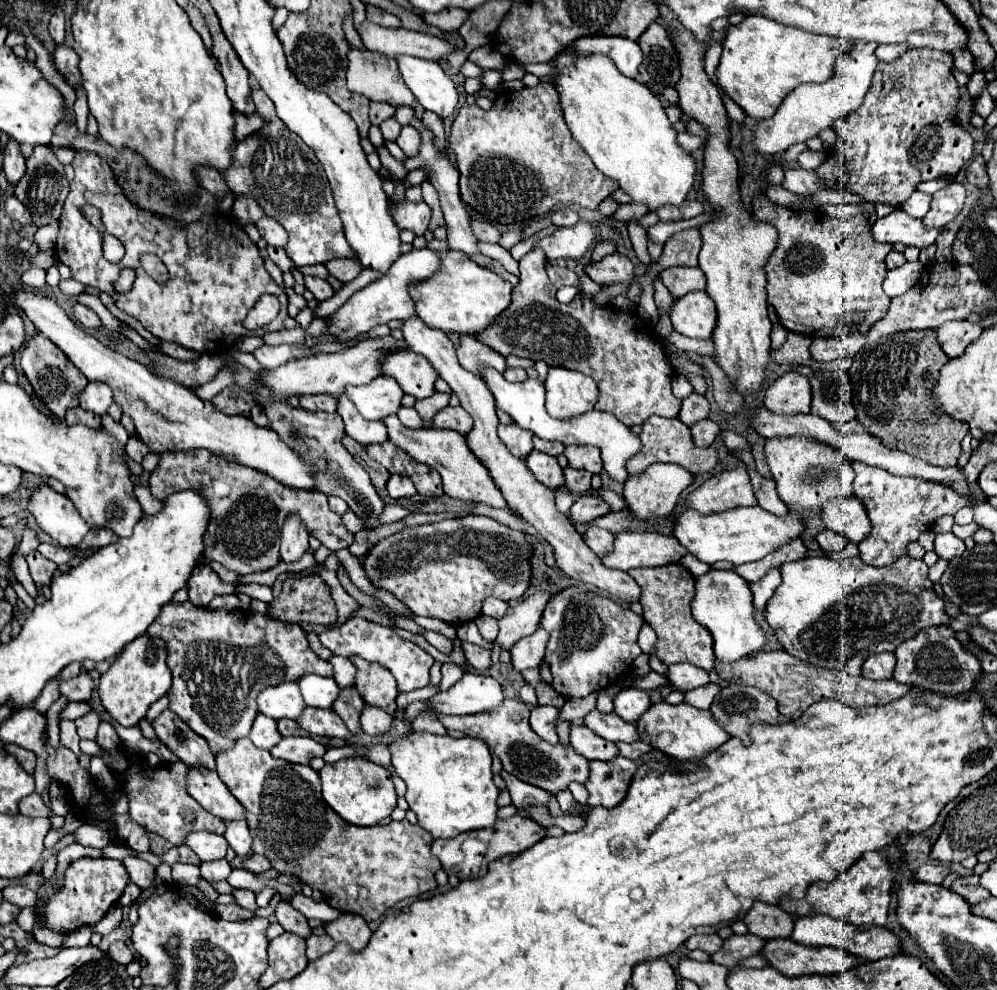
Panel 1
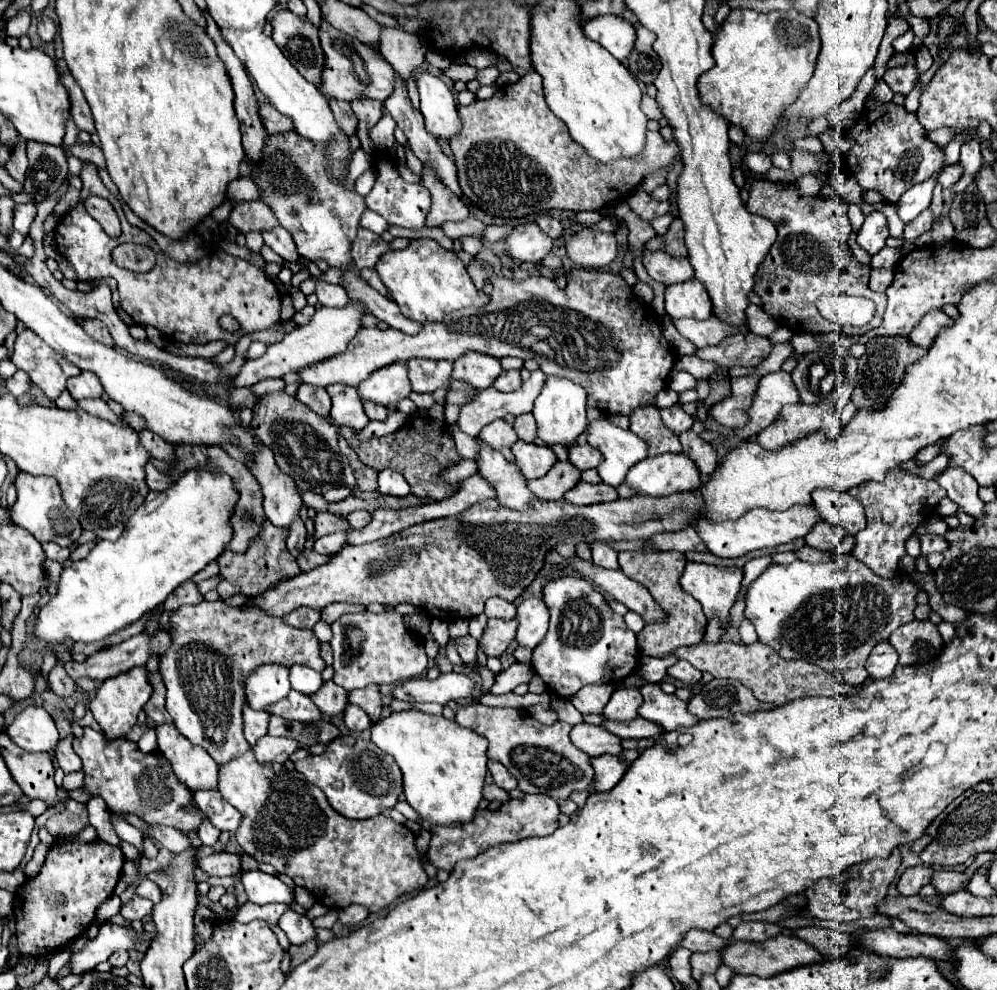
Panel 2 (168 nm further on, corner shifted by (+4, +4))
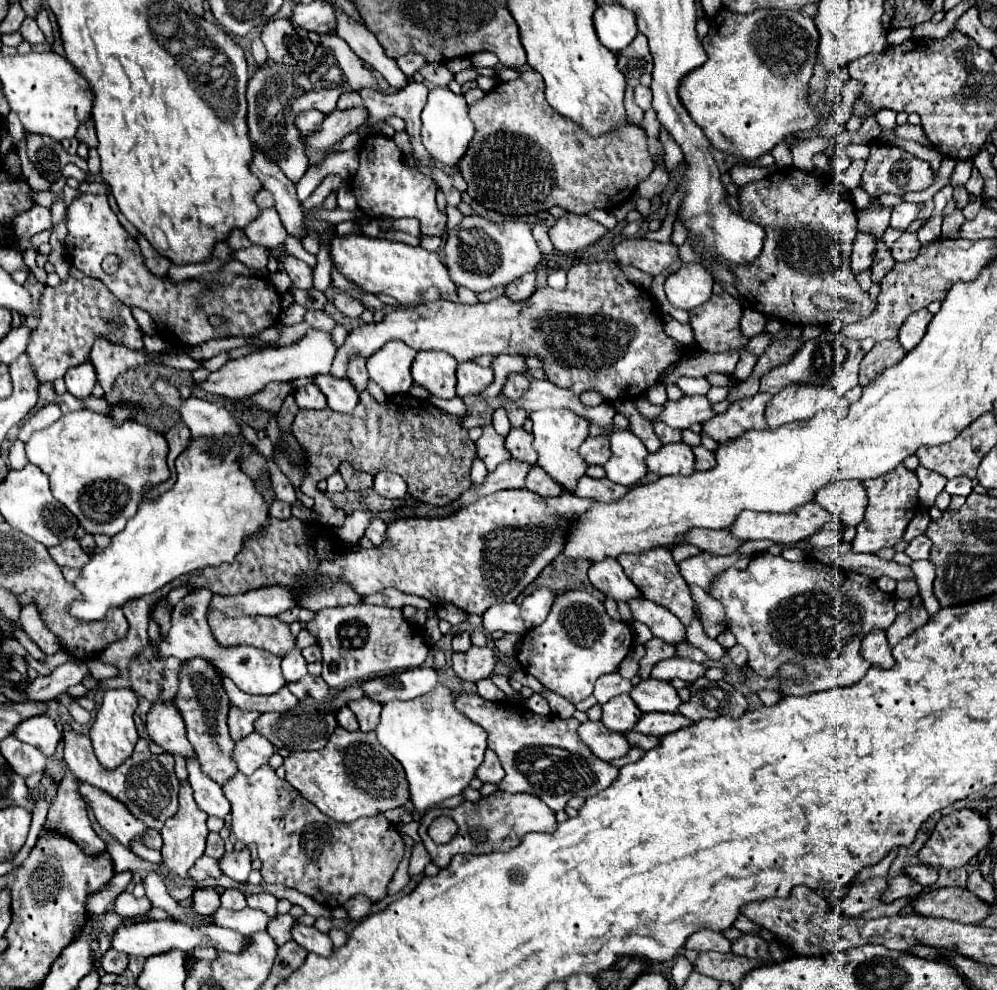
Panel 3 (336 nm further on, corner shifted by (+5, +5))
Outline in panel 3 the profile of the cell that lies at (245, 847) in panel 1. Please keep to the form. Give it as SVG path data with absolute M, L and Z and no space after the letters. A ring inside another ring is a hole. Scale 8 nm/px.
M196 759L194 761L188 761L188 773L190 773L188 775L188 781L190 781L190 787L194 791L196 805L204 813L224 819L230 813L230 801L224 797L220 785L216 781L212 781L210 777L206 777L200 771L200 765L198 765Z

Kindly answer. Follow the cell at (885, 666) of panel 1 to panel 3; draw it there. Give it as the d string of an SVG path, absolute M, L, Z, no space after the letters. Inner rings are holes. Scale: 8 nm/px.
M872 631L864 637L862 657L870 665L876 665L876 667L882 667L882 669L890 669L894 665L894 657L892 657L892 651L888 647L884 631Z

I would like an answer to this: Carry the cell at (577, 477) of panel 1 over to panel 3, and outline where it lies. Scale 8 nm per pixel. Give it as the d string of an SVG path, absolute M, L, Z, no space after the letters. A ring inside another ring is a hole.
M534 465L526 477L526 489L542 495L542 497L556 497L564 493L564 487L552 479L540 465Z

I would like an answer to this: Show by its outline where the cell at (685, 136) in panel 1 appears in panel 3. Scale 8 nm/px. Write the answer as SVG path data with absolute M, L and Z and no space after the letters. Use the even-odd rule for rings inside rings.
M526 69L518 79L508 83L498 83L480 101L468 107L468 115L476 127L476 133L458 163L458 169L468 183L468 195L484 205L486 209L498 211L502 215L530 215L548 211L552 207L564 207L570 213L584 215L592 209L614 211L624 201L632 197L638 183L644 181L652 169L652 155L648 149L648 135L642 127L626 125L622 133L612 133L606 137L582 135L570 119L560 117L544 99L544 81L534 69Z

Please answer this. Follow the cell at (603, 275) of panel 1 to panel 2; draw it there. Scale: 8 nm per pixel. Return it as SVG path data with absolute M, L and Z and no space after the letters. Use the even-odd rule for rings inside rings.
M583 228L565 242L567 256L585 270L599 270L615 260L617 242L613 234Z

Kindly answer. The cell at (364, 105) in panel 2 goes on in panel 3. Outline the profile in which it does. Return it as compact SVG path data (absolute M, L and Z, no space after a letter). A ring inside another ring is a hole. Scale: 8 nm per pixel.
M344 93L338 99L338 109L354 109L354 107L364 107L364 99L358 93Z

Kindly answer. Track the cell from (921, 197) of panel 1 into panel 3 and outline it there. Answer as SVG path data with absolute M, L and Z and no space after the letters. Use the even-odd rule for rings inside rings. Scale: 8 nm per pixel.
M900 203L892 209L892 219L890 219L890 227L898 229L898 231L906 231L908 225L918 217L918 211L922 209L922 203Z

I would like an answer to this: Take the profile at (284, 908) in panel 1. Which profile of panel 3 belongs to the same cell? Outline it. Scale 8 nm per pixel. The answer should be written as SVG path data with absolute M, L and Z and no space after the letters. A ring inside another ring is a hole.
M294 923L292 939L306 951L312 951L318 955L328 955L330 951L334 951L330 937L326 933L320 933L316 927L306 927L302 923Z

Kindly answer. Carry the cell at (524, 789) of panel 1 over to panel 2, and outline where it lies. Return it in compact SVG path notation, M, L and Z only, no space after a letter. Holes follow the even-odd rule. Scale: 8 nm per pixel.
M489 760L487 762L487 768L489 768L489 772L491 772L491 776L493 776L493 782L499 786L499 788L503 788L503 790L513 790L513 788L517 788L517 780L509 774L509 770L503 766L503 764L499 764L499 762L495 762L495 760Z

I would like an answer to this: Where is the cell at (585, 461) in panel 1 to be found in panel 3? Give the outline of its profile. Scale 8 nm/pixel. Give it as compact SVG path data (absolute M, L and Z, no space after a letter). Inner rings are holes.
M588 437L580 445L580 457L588 465L604 465L610 459L610 443L608 443L608 437Z

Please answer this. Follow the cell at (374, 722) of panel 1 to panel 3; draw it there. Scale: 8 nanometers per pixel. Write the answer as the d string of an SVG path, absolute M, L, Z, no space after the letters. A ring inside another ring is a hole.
M342 707L342 709L338 711L336 719L338 719L338 725L340 725L342 729L346 729L346 731L356 731L356 729L358 729L358 719L356 719L354 713L350 713L348 707Z

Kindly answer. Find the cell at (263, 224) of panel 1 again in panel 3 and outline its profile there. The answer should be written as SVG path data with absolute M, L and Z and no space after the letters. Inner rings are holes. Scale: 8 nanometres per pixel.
M282 245L274 247L270 253L274 253L276 257L280 257L284 271L294 281L294 287L298 287L298 289L310 289L312 287L312 269L306 263L298 261L292 255L282 255Z

